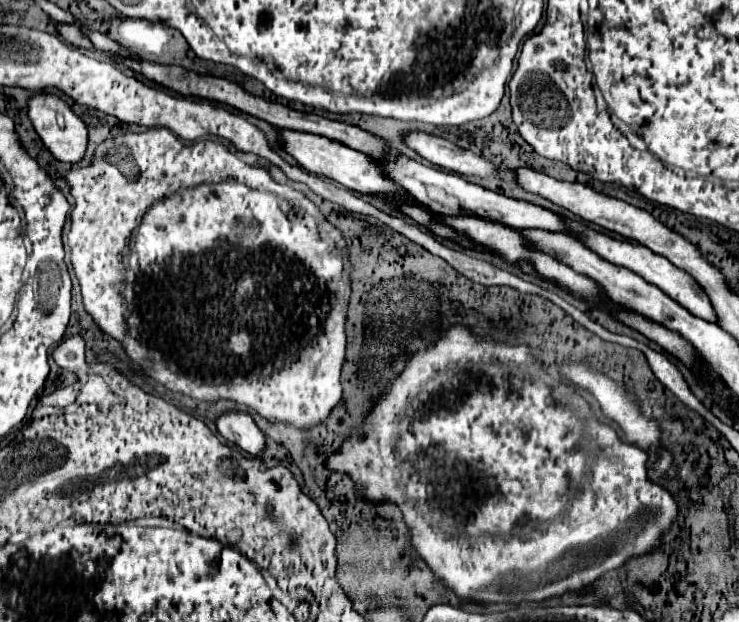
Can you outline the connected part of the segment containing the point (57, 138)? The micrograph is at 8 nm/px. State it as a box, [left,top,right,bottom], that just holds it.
[27,92,87,162]

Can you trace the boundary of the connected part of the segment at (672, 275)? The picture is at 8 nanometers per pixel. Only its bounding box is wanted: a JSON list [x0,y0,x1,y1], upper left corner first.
[583,230,719,322]

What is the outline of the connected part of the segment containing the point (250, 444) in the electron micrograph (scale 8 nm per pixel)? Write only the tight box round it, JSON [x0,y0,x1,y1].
[217,412,265,458]

